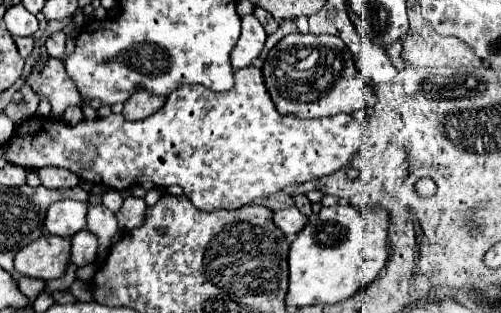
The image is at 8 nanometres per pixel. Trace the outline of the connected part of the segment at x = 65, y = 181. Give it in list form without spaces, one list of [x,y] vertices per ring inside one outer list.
[[[45,167],[37,171],[41,177],[41,183],[49,189],[63,189],[63,187],[75,187],[79,183],[79,177],[73,175],[67,169],[57,169],[57,167]]]

